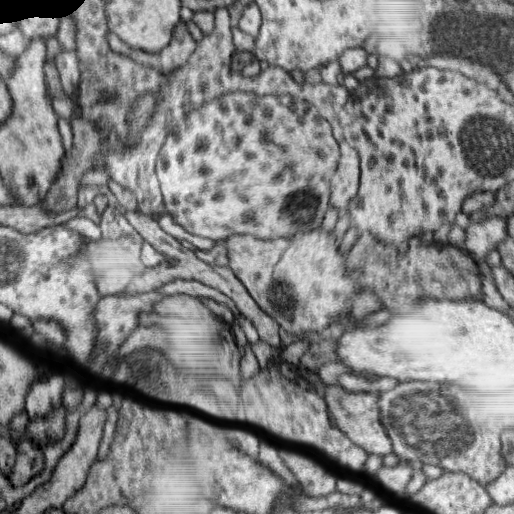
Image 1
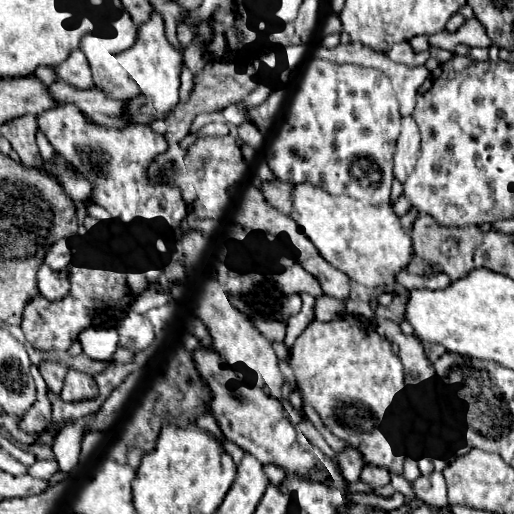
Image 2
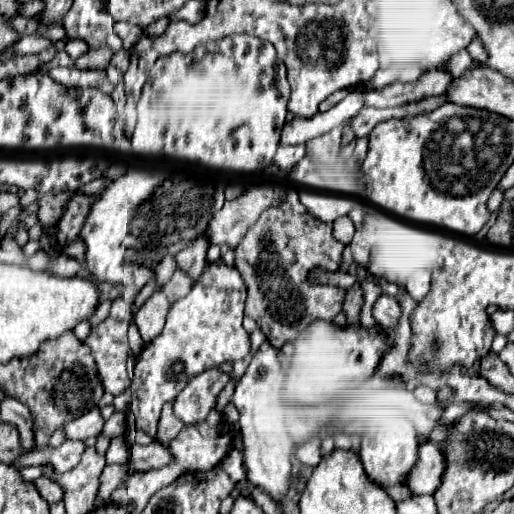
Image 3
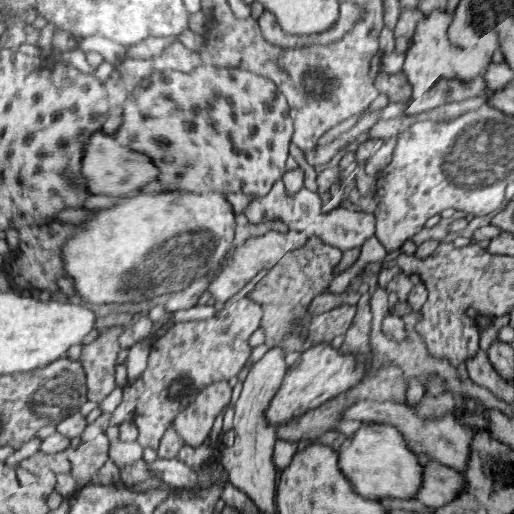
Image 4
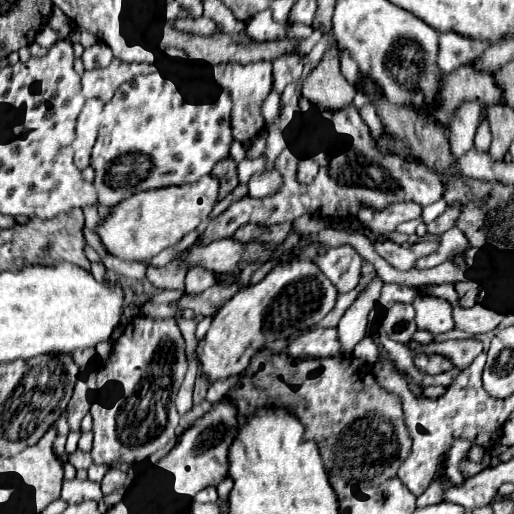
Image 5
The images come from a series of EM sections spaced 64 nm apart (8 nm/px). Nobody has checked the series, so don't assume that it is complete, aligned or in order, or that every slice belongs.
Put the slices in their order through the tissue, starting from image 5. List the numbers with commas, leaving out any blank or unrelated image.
5, 2, 1, 4, 3

